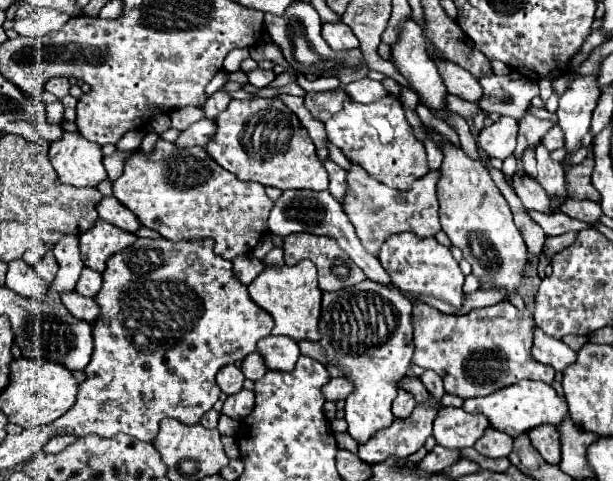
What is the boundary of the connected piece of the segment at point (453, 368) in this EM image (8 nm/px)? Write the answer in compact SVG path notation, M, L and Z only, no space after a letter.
M506 300L496 306L472 310L466 316L446 316L426 304L414 304L412 326L412 364L438 372L448 394L456 394L466 400L494 394L496 390L512 386L522 378L540 380L546 384L554 382L554 370L532 358L536 328L532 314L528 310L518 310Z

